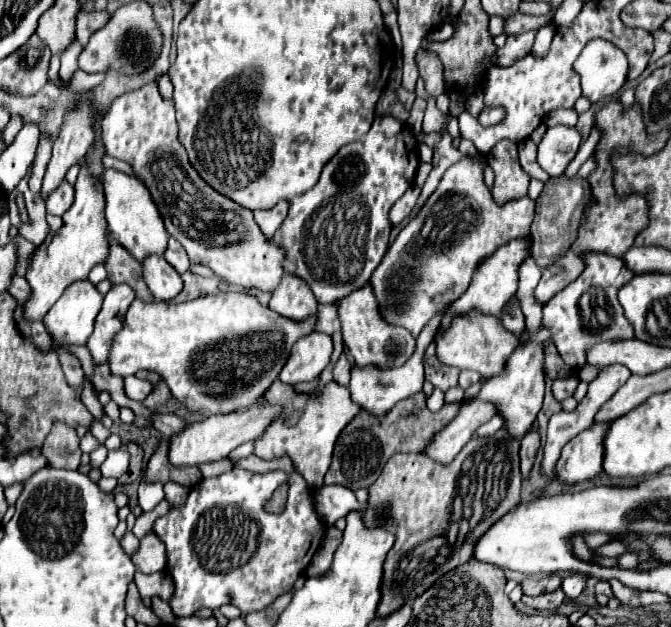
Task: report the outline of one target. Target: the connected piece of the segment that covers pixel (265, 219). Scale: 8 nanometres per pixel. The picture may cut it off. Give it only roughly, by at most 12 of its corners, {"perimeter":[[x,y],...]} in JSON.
{"perimeter":[[289,202],[269,210],[255,210],[255,222],[267,238],[287,218]]}

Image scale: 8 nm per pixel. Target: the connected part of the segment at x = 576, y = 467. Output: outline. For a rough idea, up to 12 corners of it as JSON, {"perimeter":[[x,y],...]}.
{"perimeter":[[593,422],[571,438],[555,466],[577,484],[603,470],[609,422]]}

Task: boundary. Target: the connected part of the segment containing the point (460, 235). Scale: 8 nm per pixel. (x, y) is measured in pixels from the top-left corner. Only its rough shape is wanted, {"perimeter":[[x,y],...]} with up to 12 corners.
{"perimeter":[[483,162],[453,164],[371,276],[415,338],[475,268],[529,234]]}

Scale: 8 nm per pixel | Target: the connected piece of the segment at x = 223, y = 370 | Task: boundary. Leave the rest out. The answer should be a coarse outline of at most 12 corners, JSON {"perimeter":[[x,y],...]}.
{"perimeter":[[245,292],[135,298],[109,368],[191,412],[257,404],[317,316]]}

